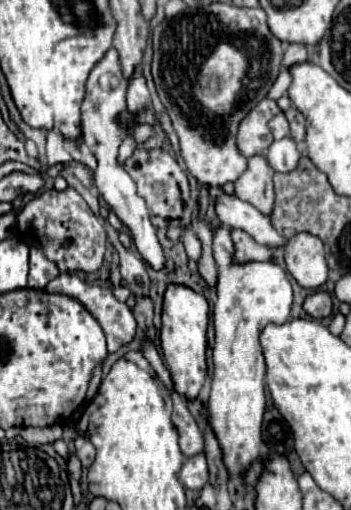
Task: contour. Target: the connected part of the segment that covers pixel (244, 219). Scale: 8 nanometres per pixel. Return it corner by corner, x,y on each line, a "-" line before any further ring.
209,187
209,195
215,201
215,211
223,225
231,229
243,229
257,243
267,247
285,245
285,239
271,227
271,219
259,213
251,203
241,201
235,195
227,195
223,187

